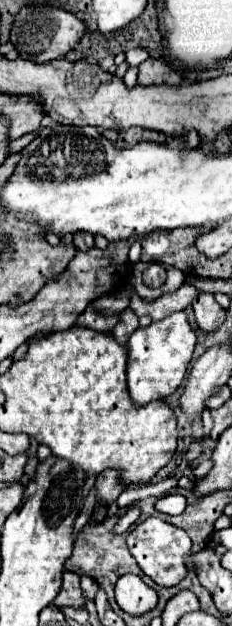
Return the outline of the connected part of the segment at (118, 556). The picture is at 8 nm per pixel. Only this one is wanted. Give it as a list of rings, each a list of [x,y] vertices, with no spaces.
[[[104,521],[104,523],[98,523],[98,525],[86,525],[78,533],[78,539],[74,543],[74,551],[66,559],[64,567],[78,573],[78,575],[92,577],[100,587],[104,587],[104,591],[108,593],[110,605],[114,605],[116,603],[114,601],[114,585],[116,585],[116,581],[122,573],[134,573],[138,577],[146,577],[146,575],[142,573],[136,559],[130,555],[128,547],[126,547],[126,541],[124,541],[126,533],[124,535],[114,535],[110,527],[114,527],[114,523],[110,523],[110,521]]]

